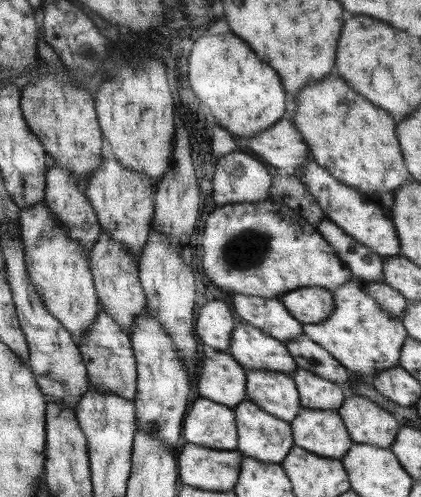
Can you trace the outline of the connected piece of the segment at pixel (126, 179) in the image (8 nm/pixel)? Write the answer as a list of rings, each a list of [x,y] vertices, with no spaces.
[[[103,158],[99,168],[89,173],[86,186],[82,190],[101,231],[107,233],[110,239],[121,243],[137,262],[151,231],[154,183],[151,183],[147,175],[122,167],[114,158]]]

